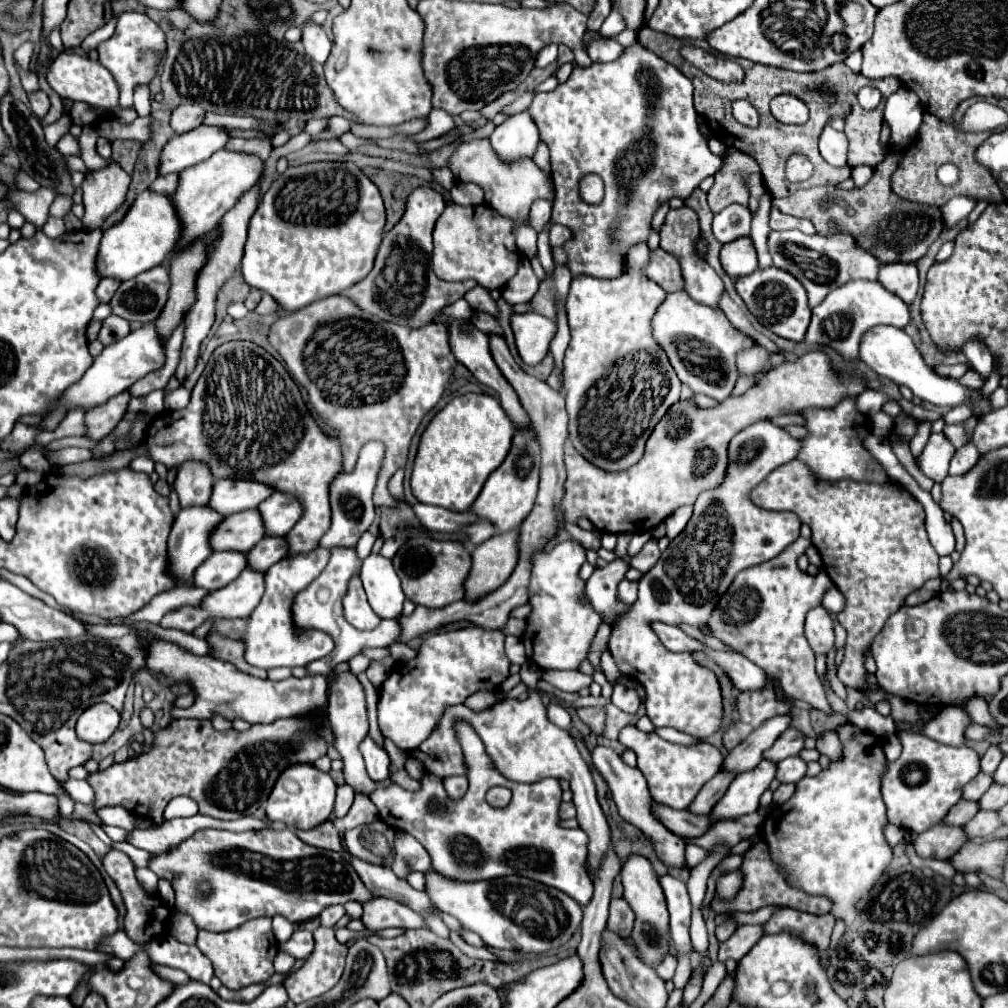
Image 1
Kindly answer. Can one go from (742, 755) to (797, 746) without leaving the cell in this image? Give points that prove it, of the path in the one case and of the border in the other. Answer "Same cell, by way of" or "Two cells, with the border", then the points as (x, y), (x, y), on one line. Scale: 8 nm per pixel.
Two cells, with the border (764, 759), (764, 753), (790, 727)

